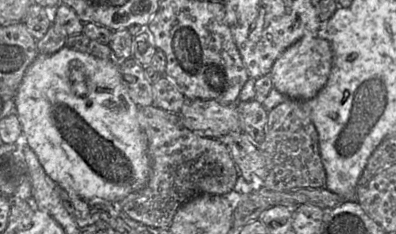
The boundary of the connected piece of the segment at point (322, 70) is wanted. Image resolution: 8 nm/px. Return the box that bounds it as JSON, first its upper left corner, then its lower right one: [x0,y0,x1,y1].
[270,35,332,100]

